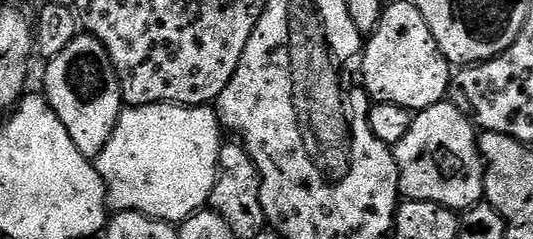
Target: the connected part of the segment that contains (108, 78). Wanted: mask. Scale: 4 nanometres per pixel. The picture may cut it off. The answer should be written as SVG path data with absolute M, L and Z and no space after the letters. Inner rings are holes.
M80 32L73 44L46 63L47 75L43 78L43 90L47 103L53 108L57 120L65 124L69 140L77 144L81 153L89 159L98 159L99 153L109 144L113 128L125 109L123 93L113 60L105 52L105 44L91 34Z

